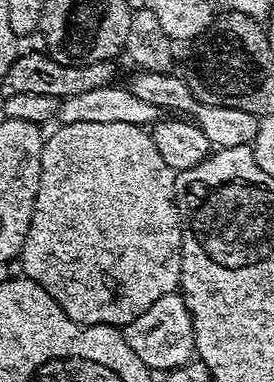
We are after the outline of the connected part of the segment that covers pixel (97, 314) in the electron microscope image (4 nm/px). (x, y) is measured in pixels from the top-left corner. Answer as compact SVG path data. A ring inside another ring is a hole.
M73 122L60 123L52 136L48 135L41 150L40 188L37 190L33 206L31 225L25 238L21 261L22 275L37 282L78 324L110 324L124 326L133 322L143 311L150 309L159 298L174 293L180 287L179 279L183 269L183 222L179 218L179 201L175 199L176 171L157 154L157 146L151 141L151 133L146 127L130 125L126 122Z

